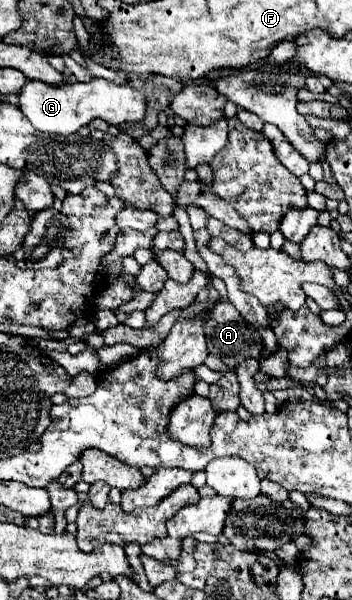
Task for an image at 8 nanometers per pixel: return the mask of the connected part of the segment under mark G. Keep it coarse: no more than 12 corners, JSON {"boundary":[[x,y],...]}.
{"boundary":[[106,79],[28,81],[18,109],[38,131],[74,135],[96,117],[140,121],[146,97]]}

